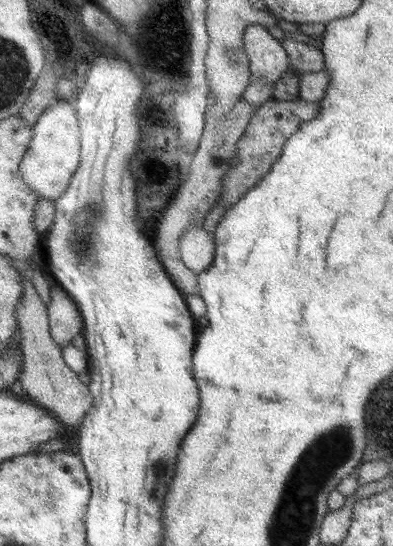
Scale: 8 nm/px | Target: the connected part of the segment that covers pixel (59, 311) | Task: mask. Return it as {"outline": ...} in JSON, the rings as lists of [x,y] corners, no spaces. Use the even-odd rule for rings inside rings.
{"outline":[[[48,281],[50,301],[46,305],[49,335],[61,349],[82,332],[83,323],[78,308],[55,281]]]}

